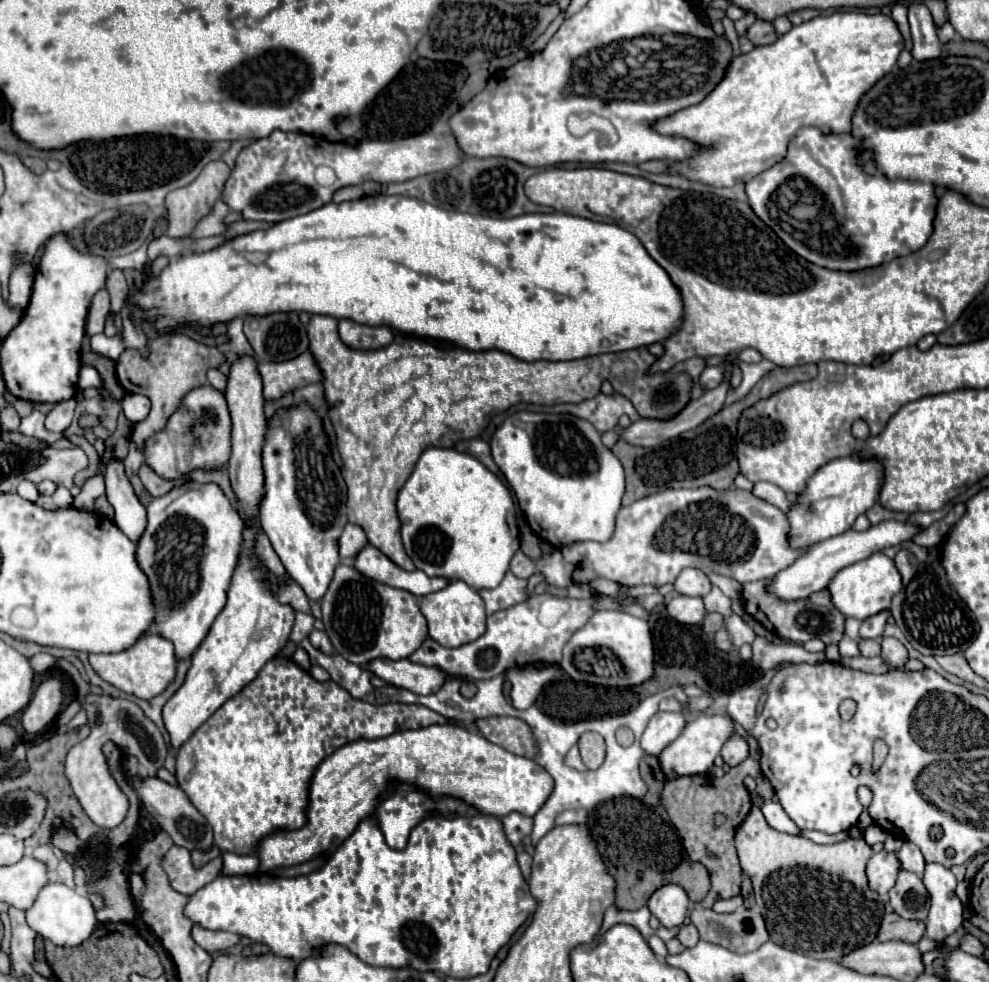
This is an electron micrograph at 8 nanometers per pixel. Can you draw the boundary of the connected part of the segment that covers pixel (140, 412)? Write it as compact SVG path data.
M129 393L129 395L123 399L121 405L123 405L125 417L127 417L131 423L143 421L143 419L149 415L149 409L151 409L149 399L143 397L143 395L137 395L137 393Z

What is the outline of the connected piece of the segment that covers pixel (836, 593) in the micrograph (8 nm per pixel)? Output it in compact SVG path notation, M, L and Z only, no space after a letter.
M873 553L863 561L857 561L845 569L841 569L827 585L827 591L831 595L831 603L835 609L839 609L845 617L853 619L867 619L871 615L877 615L883 609L889 609L891 597L901 587L901 575L893 563L883 553Z

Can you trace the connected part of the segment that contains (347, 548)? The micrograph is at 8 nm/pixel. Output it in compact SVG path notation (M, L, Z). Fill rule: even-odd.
M347 523L341 537L337 539L337 545L339 545L339 555L343 559L353 559L367 545L367 537L363 535L361 527Z

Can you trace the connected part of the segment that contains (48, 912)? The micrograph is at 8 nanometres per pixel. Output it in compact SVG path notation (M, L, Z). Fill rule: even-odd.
M47 883L39 891L35 903L27 909L27 923L43 939L49 939L51 943L61 947L75 947L93 933L97 919L95 919L95 909L87 897L79 895L75 889L63 883Z

